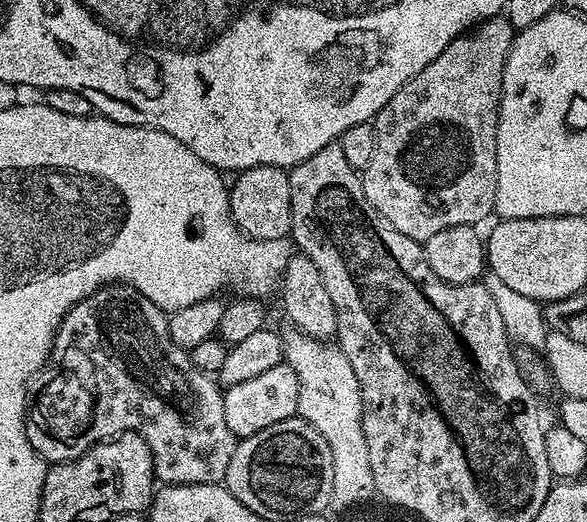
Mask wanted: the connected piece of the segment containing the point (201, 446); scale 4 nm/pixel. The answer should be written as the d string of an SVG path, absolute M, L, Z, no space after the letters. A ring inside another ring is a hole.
M126 285L101 287L98 291L93 292L92 295L85 297L80 303L67 310L67 315L61 321L61 325L55 334L55 343L51 346L51 354L47 356L43 370L37 376L37 382L34 384L33 394L30 396L27 409L27 439L33 445L36 453L48 464L68 463L70 459L76 459L85 454L93 444L102 443L105 439L114 439L122 431L132 431L140 435L149 445L153 465L155 466L155 477L160 484L222 484L226 480L229 461L233 461L237 436L229 429L229 425L225 421L223 391L210 374L203 372L194 364L189 352L183 347L179 347L173 341L173 337L169 337L168 318L168 312L161 310L153 301L149 301L149 297L145 297L137 289Z

